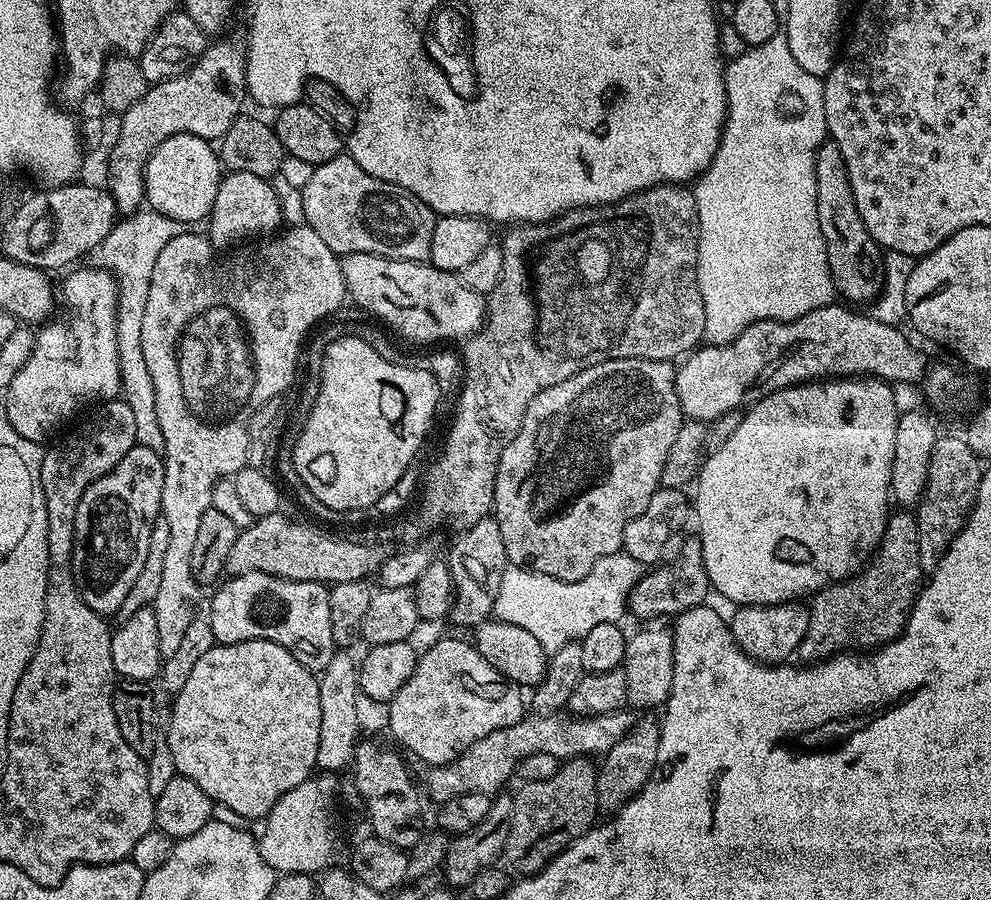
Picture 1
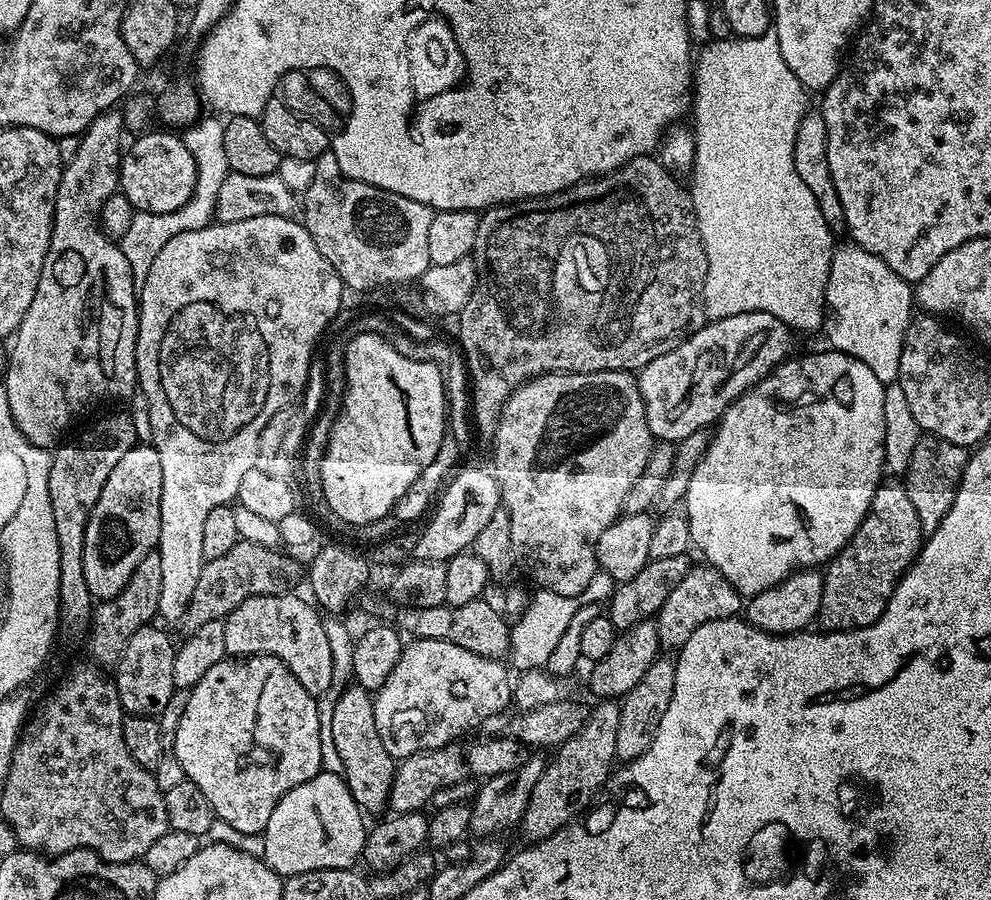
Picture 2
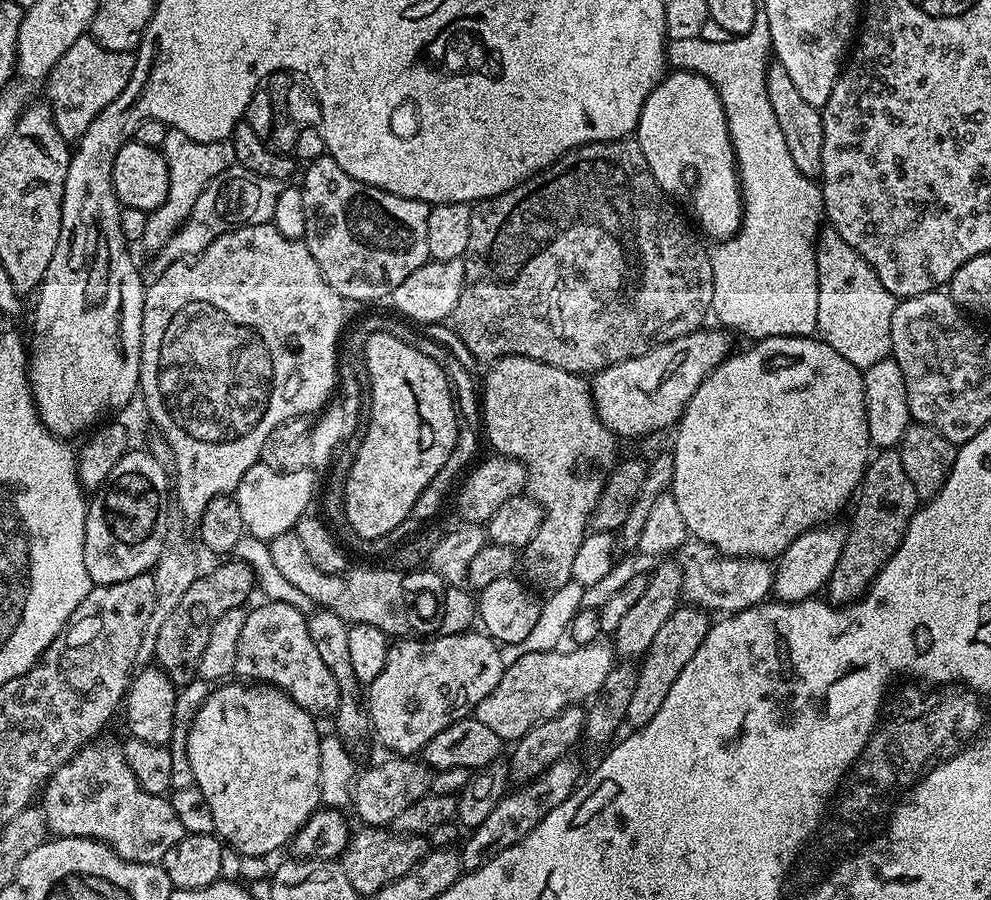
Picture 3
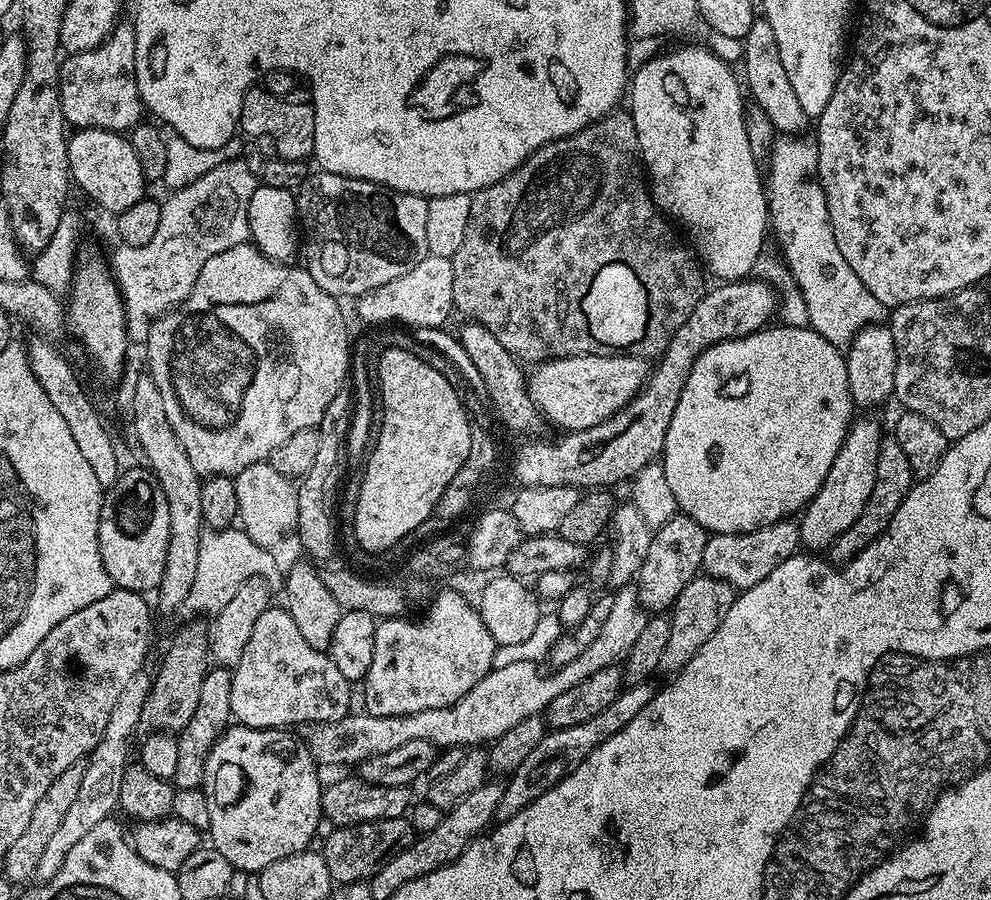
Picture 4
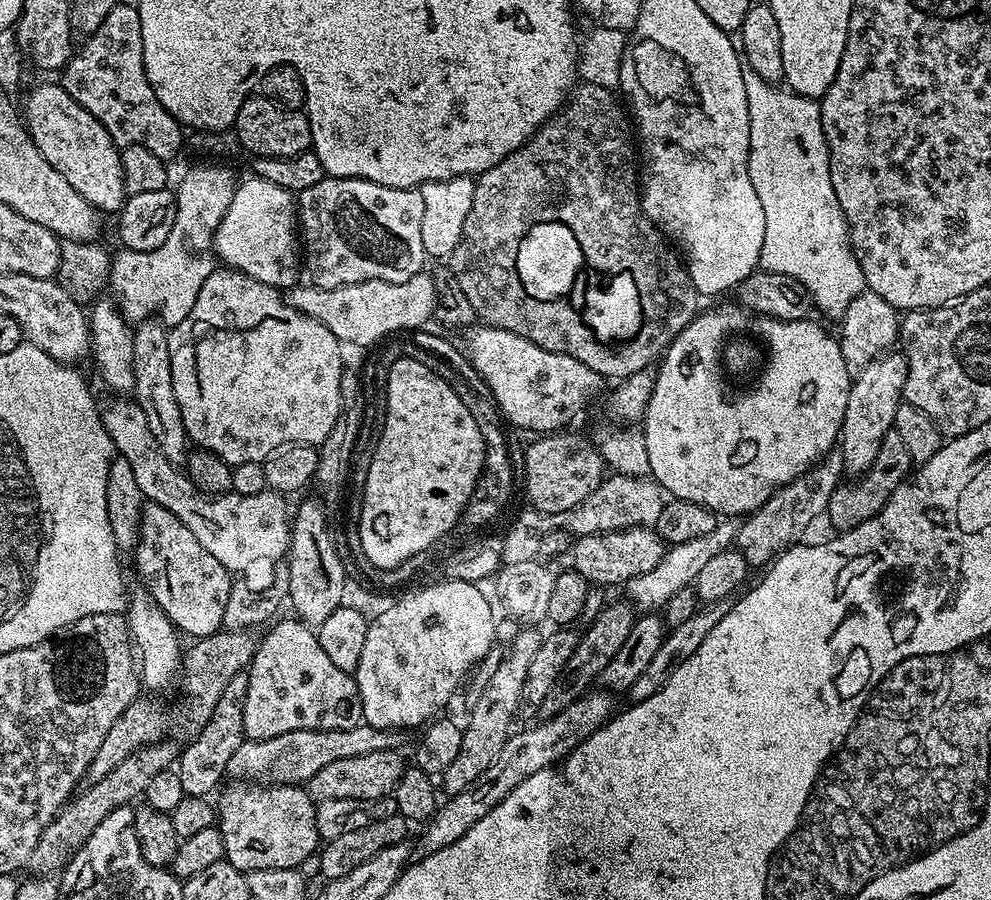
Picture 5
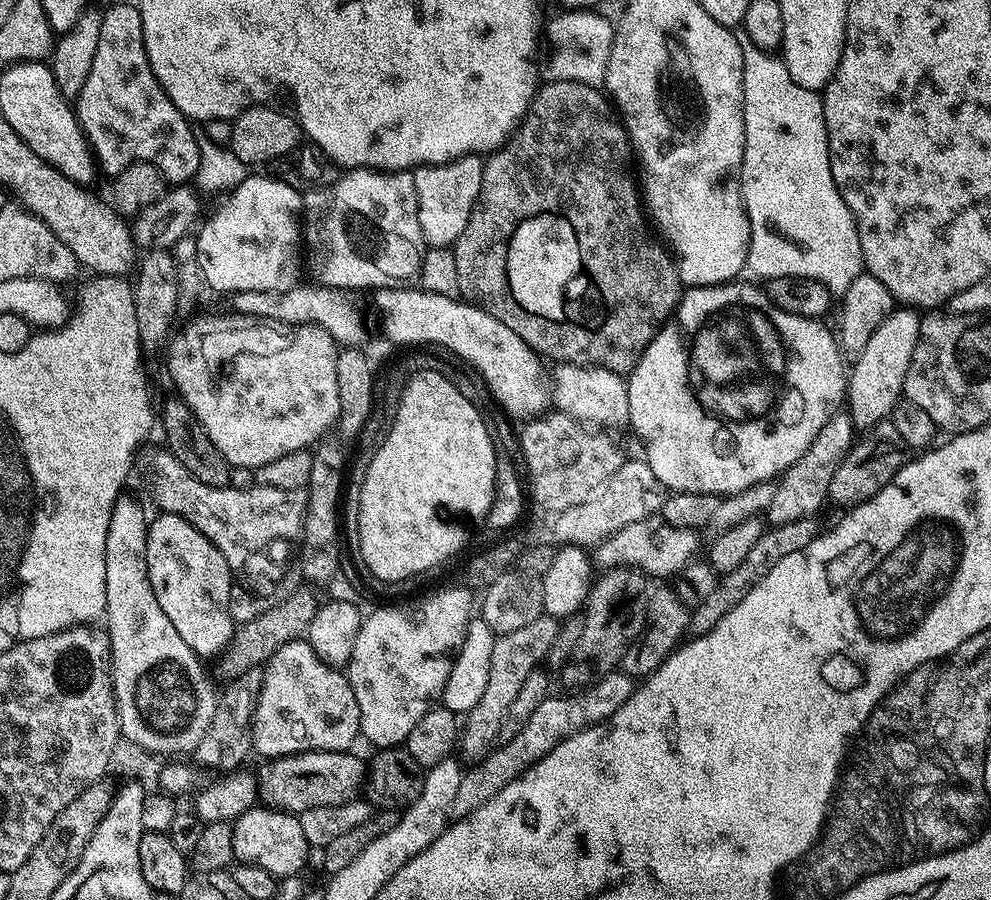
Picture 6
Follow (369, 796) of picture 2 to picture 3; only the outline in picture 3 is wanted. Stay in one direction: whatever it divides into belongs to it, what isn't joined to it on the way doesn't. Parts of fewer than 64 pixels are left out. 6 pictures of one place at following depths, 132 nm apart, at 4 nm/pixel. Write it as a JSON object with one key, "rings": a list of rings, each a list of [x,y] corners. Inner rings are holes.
{"rings":[[[327,606],[317,607],[308,616],[308,629],[314,647],[318,649],[322,662],[326,662],[330,674],[334,674],[334,682],[338,682],[340,705],[336,707],[334,713],[335,735],[339,736],[344,744],[353,746],[353,744],[362,743],[367,736],[370,736],[370,725],[368,723],[368,710],[362,699],[362,686],[358,682],[358,678],[354,678],[354,669],[350,662],[349,627],[348,621],[343,620],[339,612],[332,612]]]}

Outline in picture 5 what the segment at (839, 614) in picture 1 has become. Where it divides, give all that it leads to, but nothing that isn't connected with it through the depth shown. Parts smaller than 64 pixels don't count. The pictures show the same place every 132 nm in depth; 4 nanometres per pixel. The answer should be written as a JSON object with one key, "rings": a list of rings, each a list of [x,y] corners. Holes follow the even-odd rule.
{"rings":[[[894,430],[888,432],[886,438],[882,438],[882,450],[878,458],[874,458],[872,465],[859,478],[853,479],[856,480],[853,484],[841,483],[834,490],[834,494],[830,494],[826,520],[836,527],[837,533],[849,532],[862,526],[862,522],[874,518],[882,510],[882,506],[886,506],[890,494],[902,481],[908,479],[913,468],[910,450],[906,450],[902,437]]]}

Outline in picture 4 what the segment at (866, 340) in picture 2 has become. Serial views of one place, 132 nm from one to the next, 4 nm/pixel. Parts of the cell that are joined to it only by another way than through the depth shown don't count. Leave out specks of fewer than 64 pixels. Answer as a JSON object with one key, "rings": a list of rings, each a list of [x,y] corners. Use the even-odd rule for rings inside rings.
{"rings":[[[784,134],[770,149],[770,155],[767,157],[768,176],[766,172],[770,228],[774,236],[776,232],[776,240],[780,243],[779,251],[782,253],[784,263],[792,273],[802,298],[806,298],[809,325],[815,332],[822,334],[826,342],[844,350],[863,328],[881,323],[885,319],[886,309],[882,302],[878,302],[878,298],[874,298],[874,294],[870,294],[870,290],[866,290],[866,286],[862,286],[862,278],[858,278],[858,274],[850,270],[846,258],[842,258],[838,250],[838,242],[834,242],[834,226],[830,226],[830,210],[826,206],[824,191],[818,179],[816,146],[811,139],[808,139],[809,141],[804,139],[808,138],[801,138],[796,134]]]}

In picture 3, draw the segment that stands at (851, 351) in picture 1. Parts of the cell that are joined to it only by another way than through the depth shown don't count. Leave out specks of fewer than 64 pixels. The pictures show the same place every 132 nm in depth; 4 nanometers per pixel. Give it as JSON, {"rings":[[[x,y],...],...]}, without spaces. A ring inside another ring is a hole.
{"rings":[[[708,331],[692,332],[595,373],[590,387],[600,421],[620,438],[648,436],[663,428],[671,429],[684,413],[694,390],[698,390],[702,381],[733,351],[727,331]]]}

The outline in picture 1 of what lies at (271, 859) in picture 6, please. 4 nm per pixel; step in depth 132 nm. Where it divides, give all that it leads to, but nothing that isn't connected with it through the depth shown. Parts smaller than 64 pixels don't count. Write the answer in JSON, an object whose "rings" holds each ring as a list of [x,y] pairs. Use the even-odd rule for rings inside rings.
{"rings":[[[247,640],[237,644],[216,643],[210,650],[206,650],[203,658],[198,658],[198,663],[194,665],[194,670],[190,674],[186,686],[182,686],[182,690],[175,692],[173,700],[176,701],[172,704],[172,717],[168,720],[166,739],[170,746],[170,754],[174,754],[174,766],[177,773],[190,778],[190,782],[198,782],[198,786],[202,786],[202,790],[206,790],[206,794],[211,800],[222,806],[230,806],[230,810],[242,814],[242,818],[252,821],[266,817],[287,791],[306,782],[309,776],[317,771],[315,759],[318,755],[319,731],[322,721],[318,676],[306,666],[302,666],[302,662],[298,662],[298,658],[294,658],[294,654],[290,654],[290,650],[278,646],[278,642]]]}

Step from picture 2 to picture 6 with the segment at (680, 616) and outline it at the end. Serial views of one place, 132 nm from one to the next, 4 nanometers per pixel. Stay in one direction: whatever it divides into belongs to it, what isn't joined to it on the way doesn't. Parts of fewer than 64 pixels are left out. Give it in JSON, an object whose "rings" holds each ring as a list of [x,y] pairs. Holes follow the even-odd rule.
{"rings":[[[841,410],[833,414],[830,422],[818,430],[814,442],[806,446],[806,454],[802,454],[802,458],[798,458],[798,462],[794,462],[779,477],[774,502],[770,502],[766,513],[767,519],[777,525],[816,516],[819,508],[828,500],[830,478],[834,478],[834,470],[838,470],[842,458],[846,458],[846,454],[853,448],[857,436],[858,429],[847,411]]]}

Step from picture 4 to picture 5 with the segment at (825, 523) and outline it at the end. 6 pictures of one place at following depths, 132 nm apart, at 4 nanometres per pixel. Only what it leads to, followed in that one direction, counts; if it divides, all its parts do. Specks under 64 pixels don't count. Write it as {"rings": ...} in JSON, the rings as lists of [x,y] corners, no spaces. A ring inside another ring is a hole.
{"rings":[[[892,350],[877,360],[871,360],[865,368],[855,373],[838,441],[845,473],[863,474],[874,458],[878,458],[882,450],[882,438],[893,431],[894,414],[902,402],[907,369],[903,351]]]}

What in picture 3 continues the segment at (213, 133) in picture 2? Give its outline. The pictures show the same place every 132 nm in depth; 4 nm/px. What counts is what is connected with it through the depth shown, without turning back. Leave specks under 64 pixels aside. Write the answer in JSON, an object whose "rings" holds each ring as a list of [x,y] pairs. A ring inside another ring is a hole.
{"rings":[[[177,128],[168,129],[162,151],[169,170],[169,189],[166,190],[162,206],[148,213],[146,231],[139,241],[148,254],[155,254],[162,246],[166,246],[166,242],[178,231],[190,210],[194,210],[194,202],[198,202],[202,190],[206,190],[206,186],[210,186],[210,182],[218,174],[236,164],[234,146],[228,140],[194,142],[194,138],[186,138],[186,134]]]}

